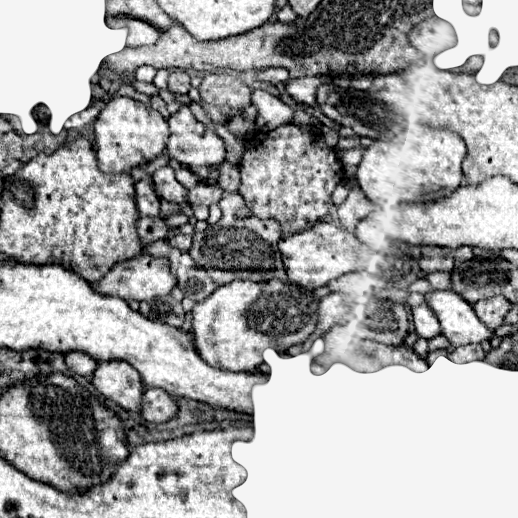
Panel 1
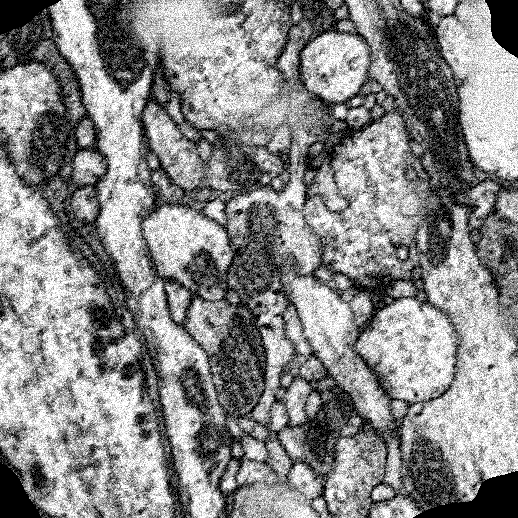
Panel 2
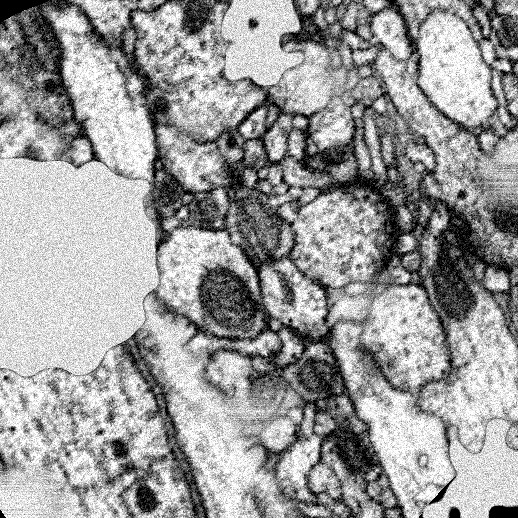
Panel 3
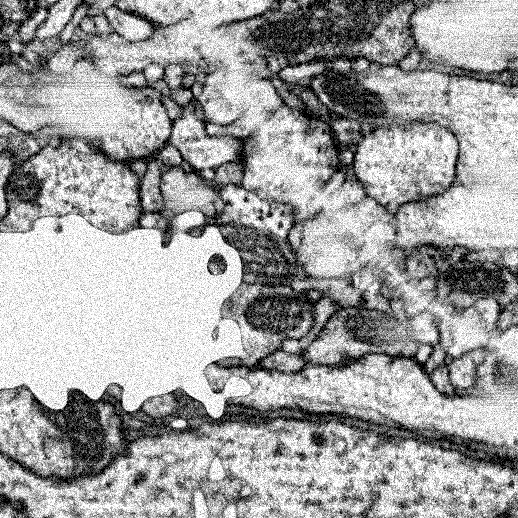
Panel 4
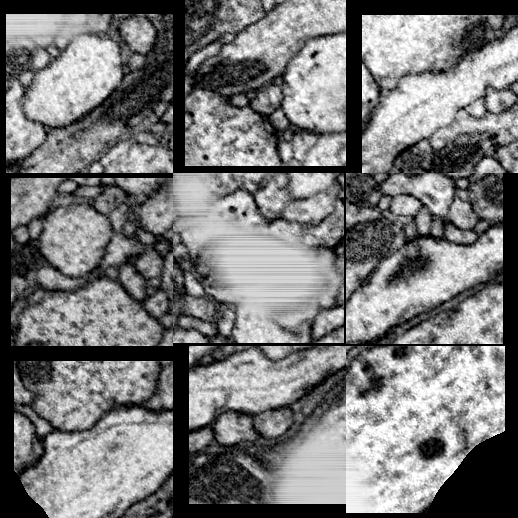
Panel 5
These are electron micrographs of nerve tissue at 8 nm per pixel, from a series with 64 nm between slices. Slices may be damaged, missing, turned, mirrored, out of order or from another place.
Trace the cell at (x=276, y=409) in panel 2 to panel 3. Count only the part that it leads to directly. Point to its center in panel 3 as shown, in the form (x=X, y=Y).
(x=277, y=436)

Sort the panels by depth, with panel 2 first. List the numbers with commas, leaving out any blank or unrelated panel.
2, 5, 4, 1, 3

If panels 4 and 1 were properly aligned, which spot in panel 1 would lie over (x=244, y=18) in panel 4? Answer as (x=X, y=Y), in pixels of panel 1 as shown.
(x=247, y=29)

